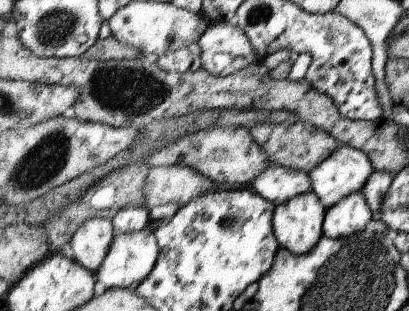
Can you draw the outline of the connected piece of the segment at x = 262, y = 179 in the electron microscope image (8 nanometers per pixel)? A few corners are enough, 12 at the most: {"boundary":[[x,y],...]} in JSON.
{"boundary":[[271,164],[249,188],[277,206],[312,191],[307,172]]}

